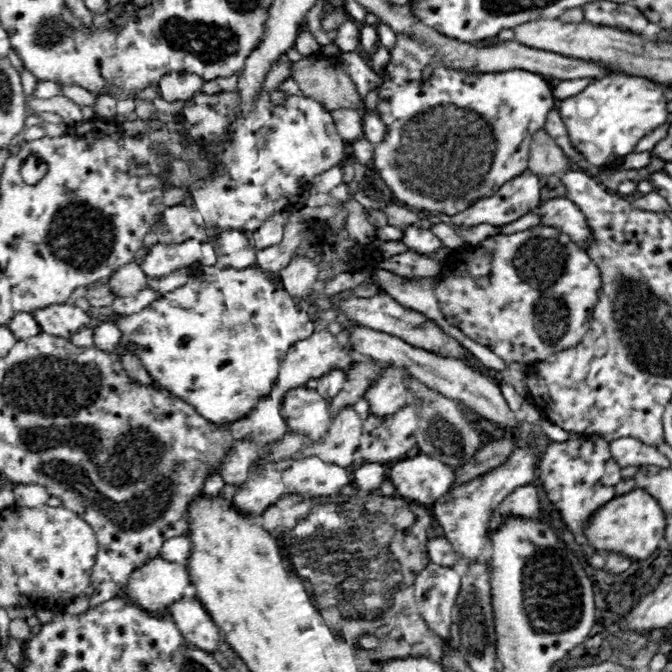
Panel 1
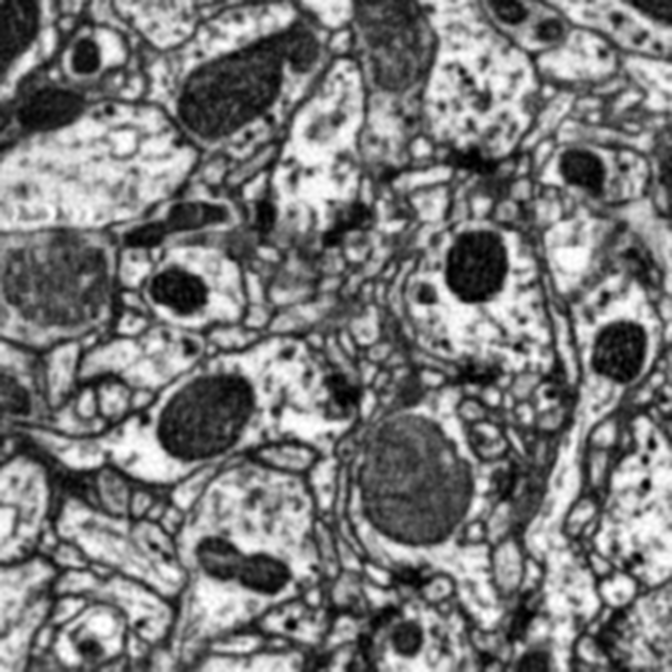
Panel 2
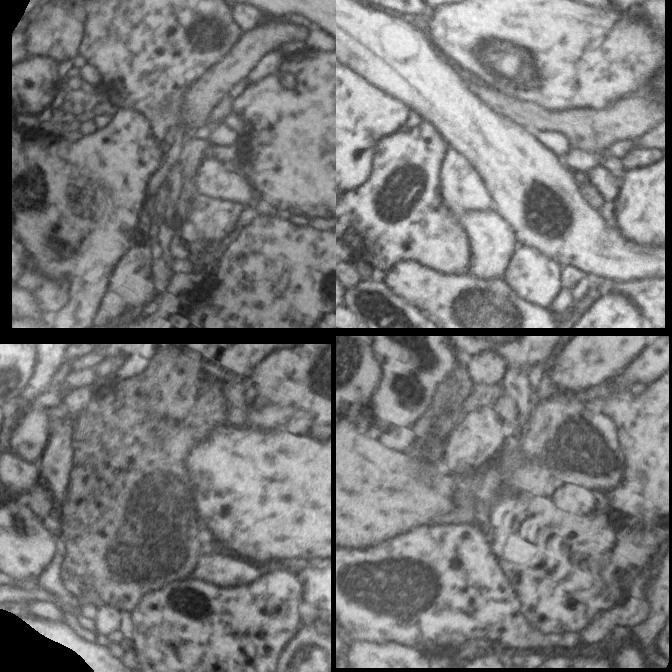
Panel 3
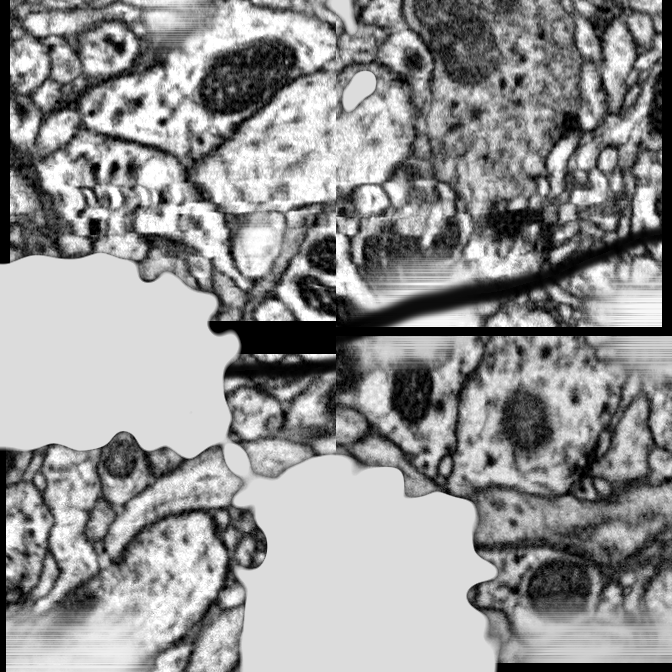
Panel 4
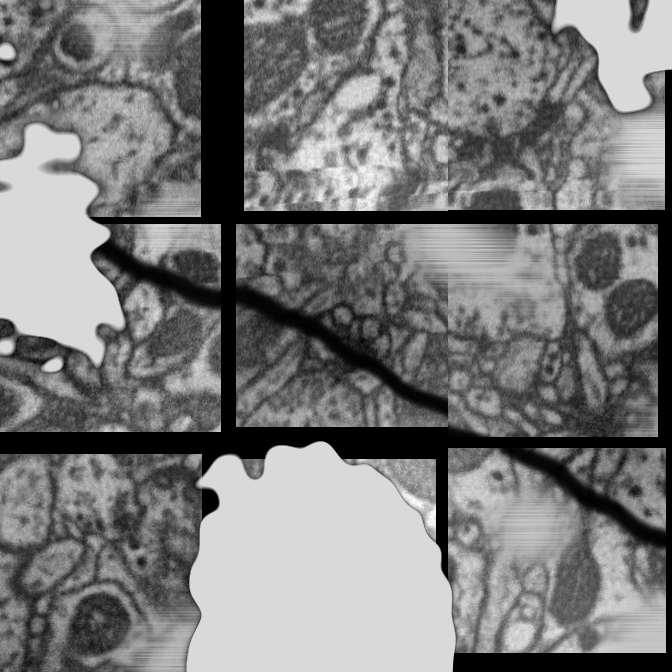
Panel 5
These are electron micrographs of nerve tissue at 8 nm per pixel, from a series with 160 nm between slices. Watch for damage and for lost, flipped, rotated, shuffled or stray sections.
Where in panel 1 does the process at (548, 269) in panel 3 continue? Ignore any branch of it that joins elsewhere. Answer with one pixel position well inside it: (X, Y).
(424, 480)

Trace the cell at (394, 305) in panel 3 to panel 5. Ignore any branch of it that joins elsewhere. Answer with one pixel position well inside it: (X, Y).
(206, 257)

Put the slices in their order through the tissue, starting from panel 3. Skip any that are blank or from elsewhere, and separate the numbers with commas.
3, 4, 2, 5, 1

